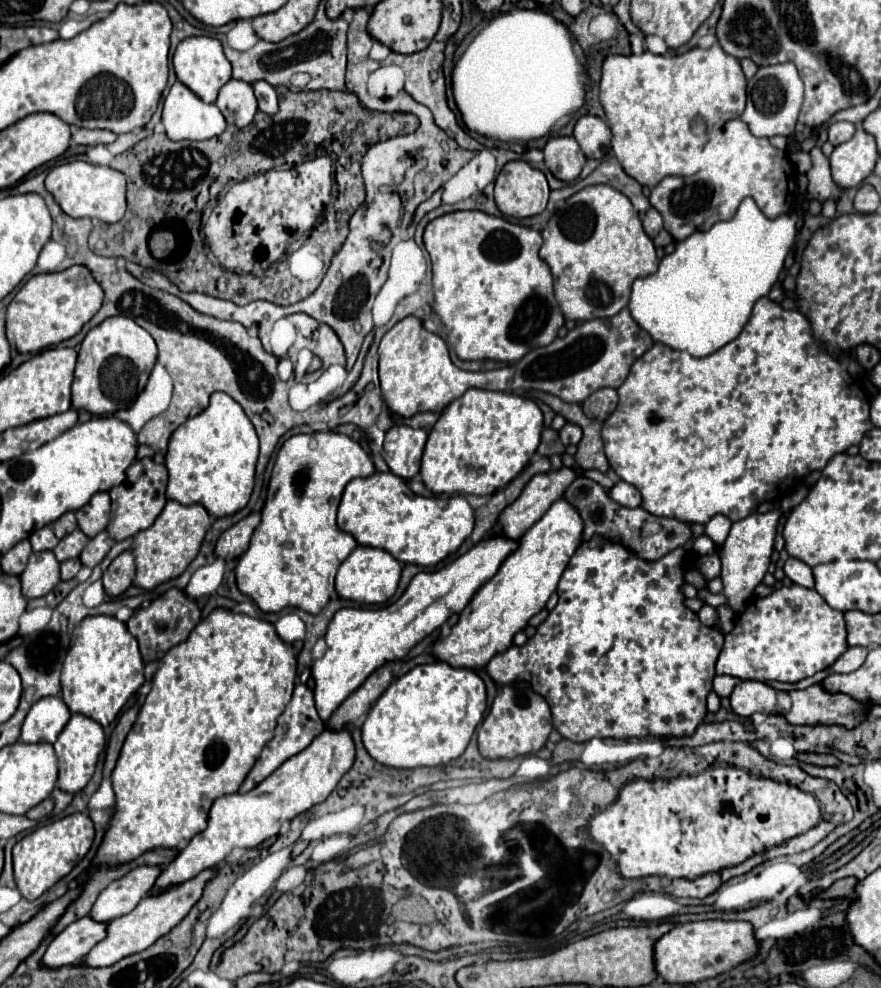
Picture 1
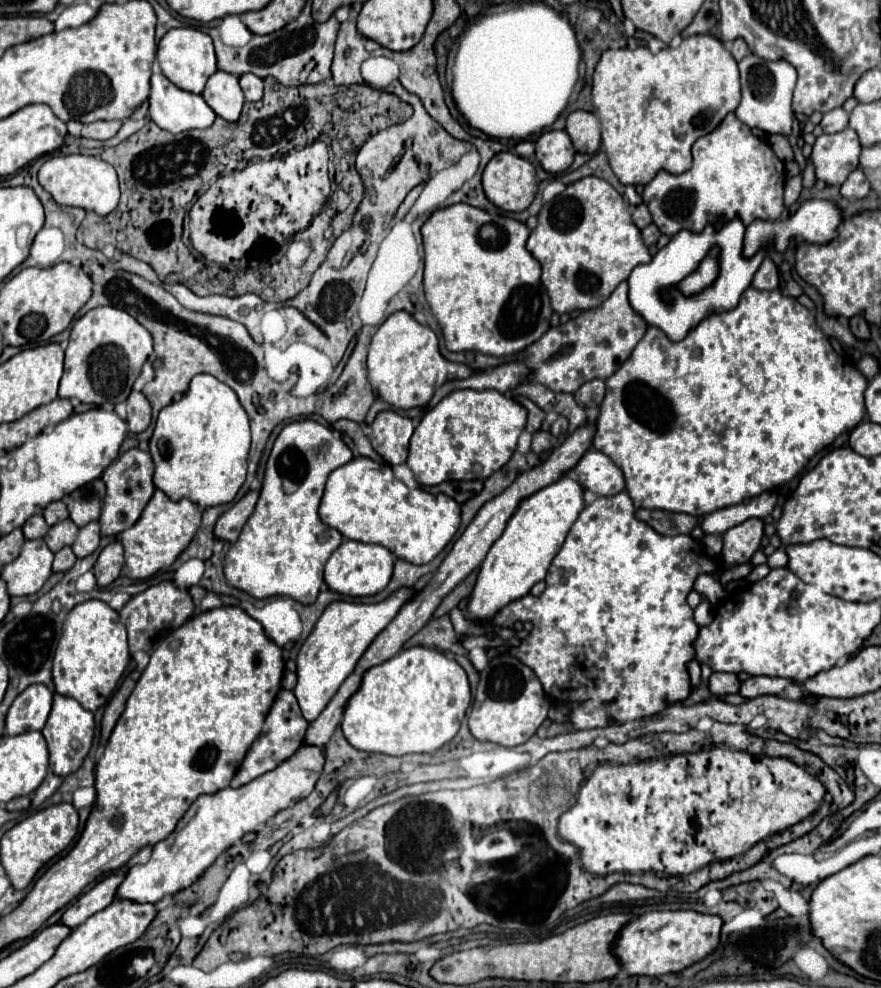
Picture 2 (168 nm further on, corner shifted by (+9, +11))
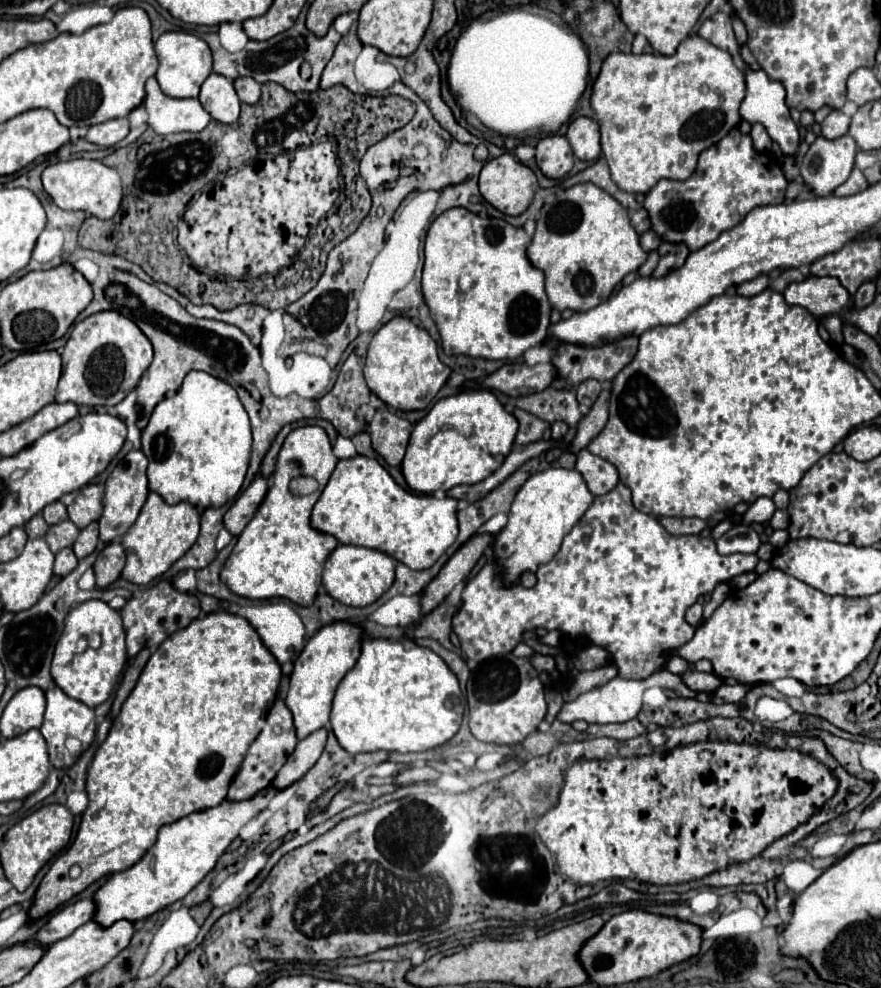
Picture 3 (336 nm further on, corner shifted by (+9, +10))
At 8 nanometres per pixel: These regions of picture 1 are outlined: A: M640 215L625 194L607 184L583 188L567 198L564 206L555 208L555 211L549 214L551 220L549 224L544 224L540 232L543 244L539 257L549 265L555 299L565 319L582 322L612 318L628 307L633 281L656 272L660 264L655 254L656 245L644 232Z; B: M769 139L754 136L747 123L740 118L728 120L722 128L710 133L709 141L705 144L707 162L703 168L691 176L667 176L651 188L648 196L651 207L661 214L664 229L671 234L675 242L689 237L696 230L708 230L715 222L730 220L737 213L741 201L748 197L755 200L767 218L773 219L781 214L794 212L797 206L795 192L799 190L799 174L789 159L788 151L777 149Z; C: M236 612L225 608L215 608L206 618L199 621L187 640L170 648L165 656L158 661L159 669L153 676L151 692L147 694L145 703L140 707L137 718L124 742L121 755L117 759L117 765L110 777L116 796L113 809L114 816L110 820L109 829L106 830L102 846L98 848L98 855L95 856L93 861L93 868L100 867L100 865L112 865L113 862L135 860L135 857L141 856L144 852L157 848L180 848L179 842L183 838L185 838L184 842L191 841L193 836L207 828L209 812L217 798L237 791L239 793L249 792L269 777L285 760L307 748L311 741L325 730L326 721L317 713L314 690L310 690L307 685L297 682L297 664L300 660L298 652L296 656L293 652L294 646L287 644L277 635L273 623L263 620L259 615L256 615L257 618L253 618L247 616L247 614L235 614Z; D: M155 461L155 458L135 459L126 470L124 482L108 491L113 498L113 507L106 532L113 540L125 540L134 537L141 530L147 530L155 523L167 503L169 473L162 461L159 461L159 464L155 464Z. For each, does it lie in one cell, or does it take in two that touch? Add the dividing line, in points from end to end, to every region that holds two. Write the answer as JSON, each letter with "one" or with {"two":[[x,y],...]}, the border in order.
{"A":"one","B":"one","C":{"two":[[297,682],[294,685],[290,700],[277,717],[272,738],[262,748],[238,790]]},"D":"one"}

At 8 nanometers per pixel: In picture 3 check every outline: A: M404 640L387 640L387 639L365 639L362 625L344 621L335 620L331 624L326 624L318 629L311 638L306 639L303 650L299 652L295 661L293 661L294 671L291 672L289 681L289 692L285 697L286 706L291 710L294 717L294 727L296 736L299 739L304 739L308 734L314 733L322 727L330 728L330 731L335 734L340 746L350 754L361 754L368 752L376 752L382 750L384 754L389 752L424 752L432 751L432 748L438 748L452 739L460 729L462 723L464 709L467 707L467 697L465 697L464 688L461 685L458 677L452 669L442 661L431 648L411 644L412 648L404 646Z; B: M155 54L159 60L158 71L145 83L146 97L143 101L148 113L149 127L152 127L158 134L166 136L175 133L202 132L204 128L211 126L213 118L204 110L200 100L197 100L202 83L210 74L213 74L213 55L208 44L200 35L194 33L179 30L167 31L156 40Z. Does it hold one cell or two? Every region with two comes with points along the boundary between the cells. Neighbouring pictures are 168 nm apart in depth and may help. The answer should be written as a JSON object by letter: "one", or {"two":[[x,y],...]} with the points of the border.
{"A":{"two":[[364,638],[361,641],[357,659],[334,691],[328,717],[330,727]]},"B":{"two":[[154,76],[159,87],[166,94],[173,97],[194,97],[196,99]]}}

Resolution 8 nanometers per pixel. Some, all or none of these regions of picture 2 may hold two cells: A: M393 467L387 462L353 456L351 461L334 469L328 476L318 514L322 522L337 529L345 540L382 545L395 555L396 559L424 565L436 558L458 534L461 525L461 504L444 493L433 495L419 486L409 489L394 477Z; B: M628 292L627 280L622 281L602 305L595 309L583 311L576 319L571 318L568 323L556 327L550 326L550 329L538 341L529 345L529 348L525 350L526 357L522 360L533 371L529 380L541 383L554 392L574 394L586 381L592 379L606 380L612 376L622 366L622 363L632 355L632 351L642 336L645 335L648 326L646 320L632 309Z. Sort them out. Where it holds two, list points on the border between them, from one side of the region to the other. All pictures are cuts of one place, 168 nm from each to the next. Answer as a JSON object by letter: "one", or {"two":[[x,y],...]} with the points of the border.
{"A":"one","B":"one"}

